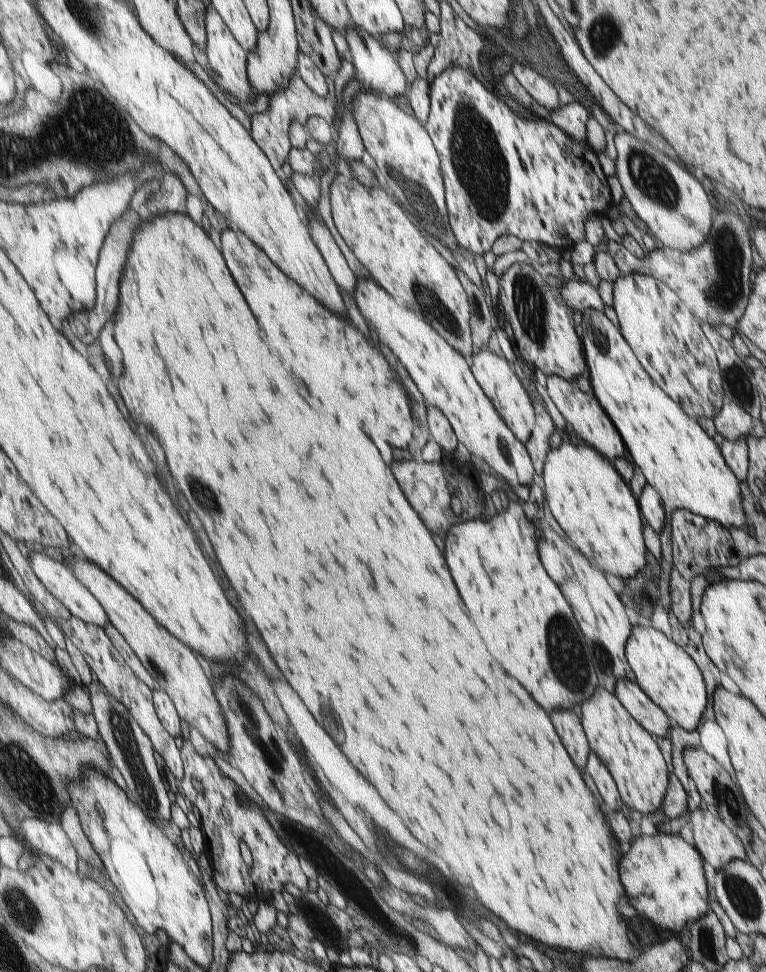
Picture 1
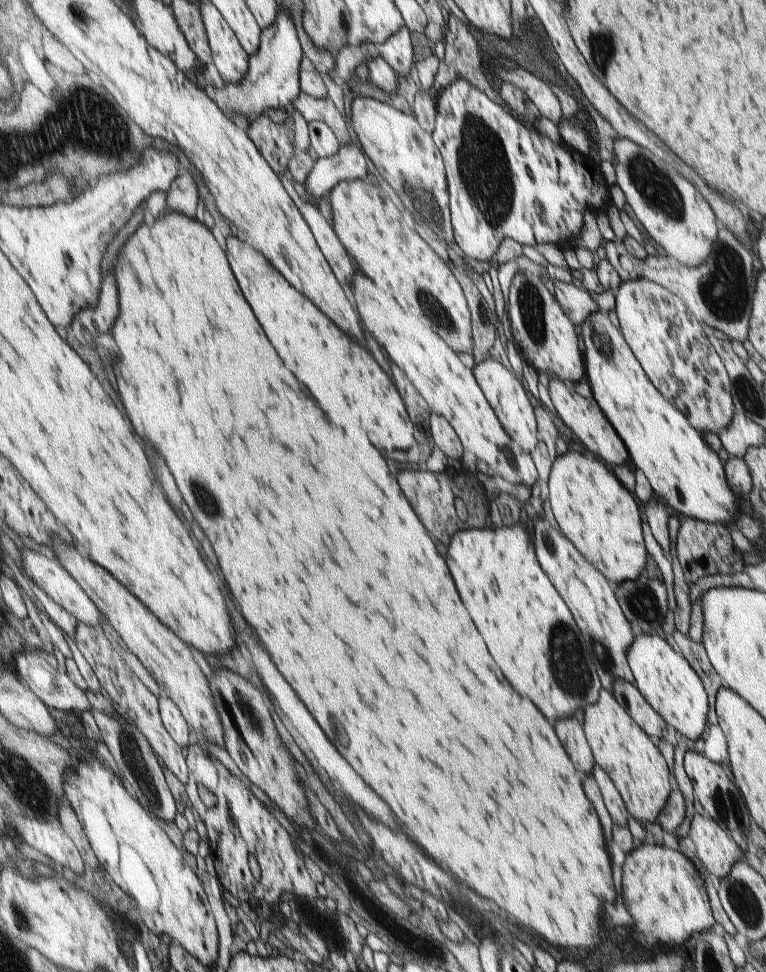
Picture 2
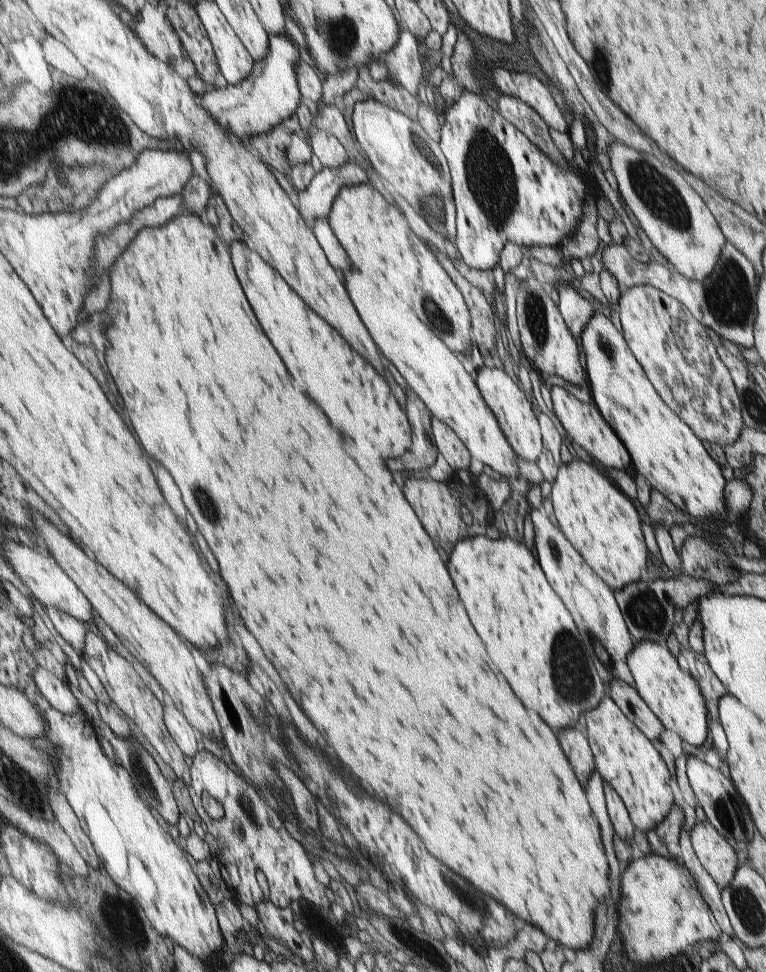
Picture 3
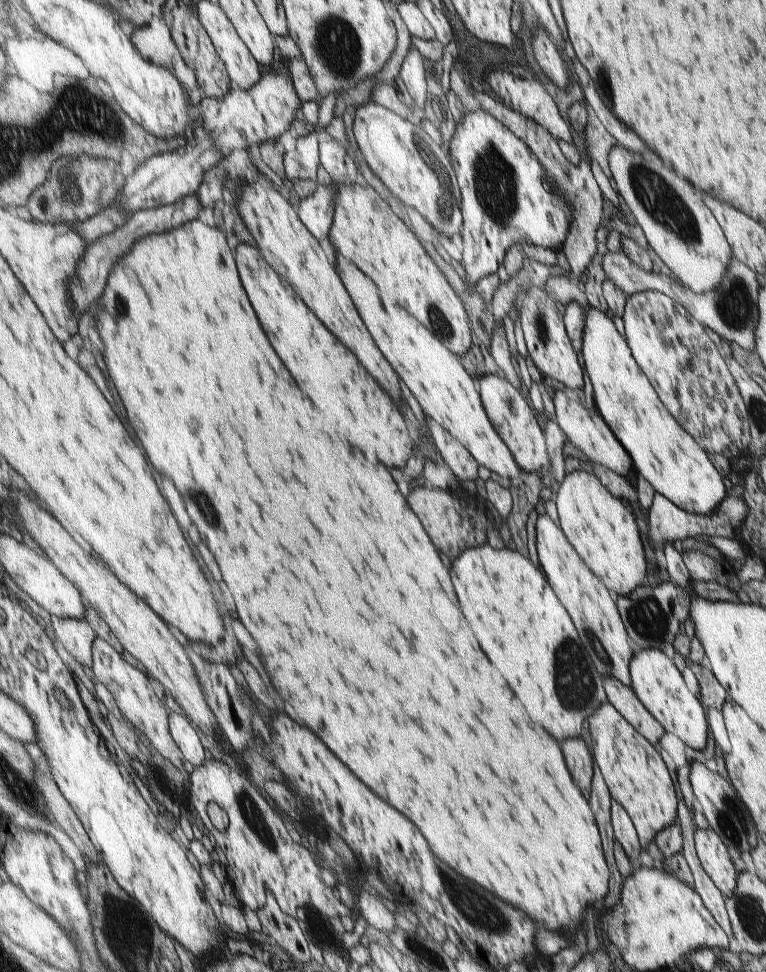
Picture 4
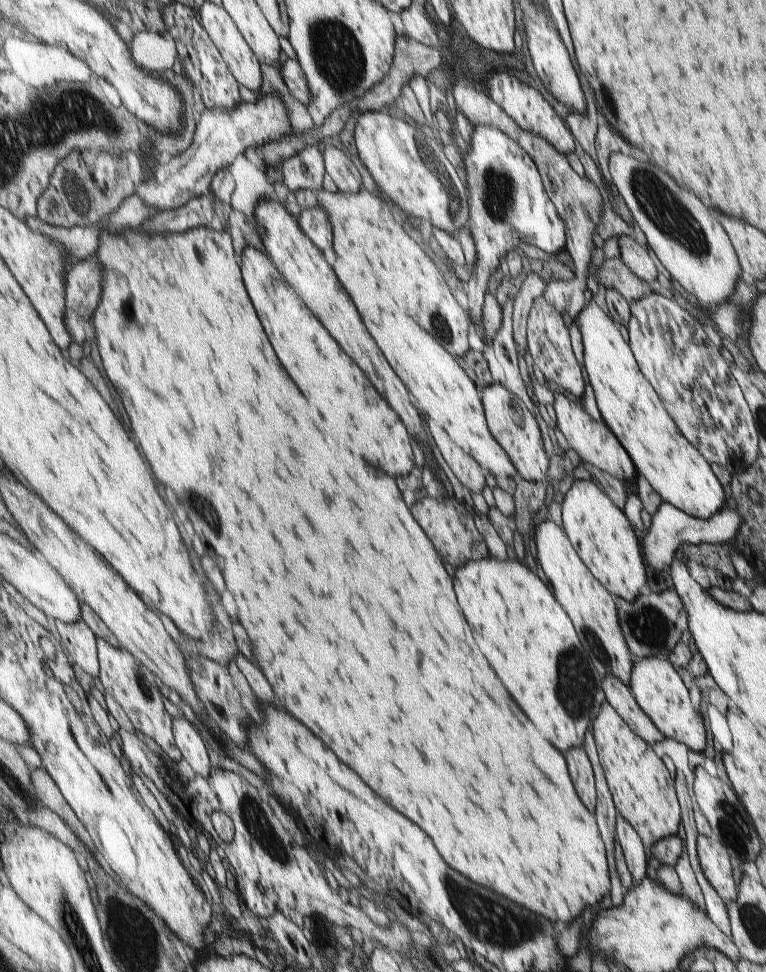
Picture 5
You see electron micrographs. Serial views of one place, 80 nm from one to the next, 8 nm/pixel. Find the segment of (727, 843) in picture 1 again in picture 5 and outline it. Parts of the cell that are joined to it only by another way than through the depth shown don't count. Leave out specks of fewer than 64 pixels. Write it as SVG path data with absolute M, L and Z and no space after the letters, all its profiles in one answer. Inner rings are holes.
M697 834L697 859L713 890L724 902L736 901L735 884L731 880L731 864L725 848L710 837Z

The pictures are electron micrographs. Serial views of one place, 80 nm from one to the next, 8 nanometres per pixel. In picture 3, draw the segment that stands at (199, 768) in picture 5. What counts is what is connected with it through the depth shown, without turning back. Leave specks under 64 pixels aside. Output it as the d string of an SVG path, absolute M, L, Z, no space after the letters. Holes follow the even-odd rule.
M168 700L165 701L164 715L175 742L187 756L195 758L199 753L199 738L197 738L197 732L193 730L193 726L189 724L189 720Z

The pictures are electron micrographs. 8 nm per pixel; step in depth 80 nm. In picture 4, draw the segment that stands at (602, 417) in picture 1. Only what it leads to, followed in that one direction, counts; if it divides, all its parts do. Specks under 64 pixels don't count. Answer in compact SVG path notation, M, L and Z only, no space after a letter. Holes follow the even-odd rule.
M555 390L552 397L552 405L554 406L553 420L561 429L561 432L566 436L566 440L571 442L577 450L581 450L588 458L588 462L595 462L609 468L611 472L619 474L626 478L627 472L633 470L632 459L629 458L628 451L621 446L621 443L616 439L616 435L609 430L604 419L600 414L590 412L581 405L579 396L565 394L559 390Z

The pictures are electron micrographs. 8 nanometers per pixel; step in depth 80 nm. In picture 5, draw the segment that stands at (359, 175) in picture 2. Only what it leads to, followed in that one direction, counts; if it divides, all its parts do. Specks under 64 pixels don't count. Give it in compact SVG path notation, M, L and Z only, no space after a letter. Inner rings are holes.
M317 204L317 208L305 208L299 216L301 227L304 228L305 234L313 240L313 244L319 250L334 249L334 231L331 218L327 216L325 208Z

